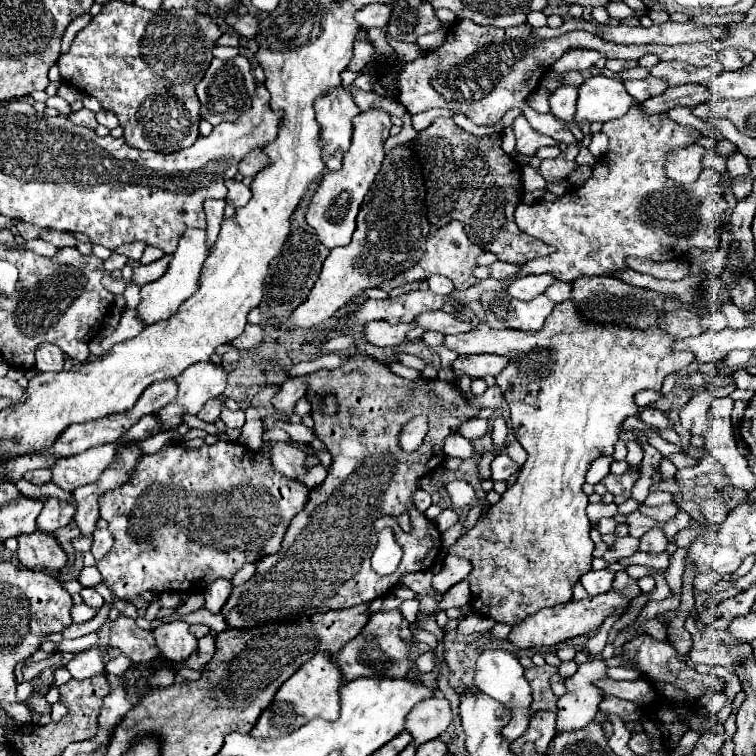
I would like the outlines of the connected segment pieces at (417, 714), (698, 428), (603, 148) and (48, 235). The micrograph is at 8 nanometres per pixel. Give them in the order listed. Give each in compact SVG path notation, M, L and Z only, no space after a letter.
M430 697L410 711L410 717L406 717L406 731L410 731L416 745L422 745L444 733L450 723L452 709L448 699Z
M700 391L696 393L686 407L680 411L680 423L686 431L690 431L692 435L702 435L704 427L708 423L708 413L714 401L714 393L712 391Z
M604 133L592 135L592 143L588 145L588 149L590 149L590 153L592 153L596 159L604 157L604 155L608 153L608 137L606 137Z
M42 229L40 239L52 243L52 245L58 247L58 249L76 247L76 237L74 237L72 233L66 233L66 231L48 231L48 229Z

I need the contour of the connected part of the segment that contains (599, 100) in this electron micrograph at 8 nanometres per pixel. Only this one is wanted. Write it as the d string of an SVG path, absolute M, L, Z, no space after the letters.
M596 75L586 79L578 91L574 123L578 127L594 121L604 123L626 115L634 103L636 101L628 95L622 81Z

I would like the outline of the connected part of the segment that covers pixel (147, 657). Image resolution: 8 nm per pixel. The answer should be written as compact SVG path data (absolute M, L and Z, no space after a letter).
M122 613L116 621L112 621L110 647L118 647L134 663L146 663L160 655L154 635L150 631L140 629L134 619L124 617Z

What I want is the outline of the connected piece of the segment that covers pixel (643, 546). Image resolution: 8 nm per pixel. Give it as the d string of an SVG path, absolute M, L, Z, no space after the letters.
M652 527L640 537L640 551L666 551L668 539L660 527Z

